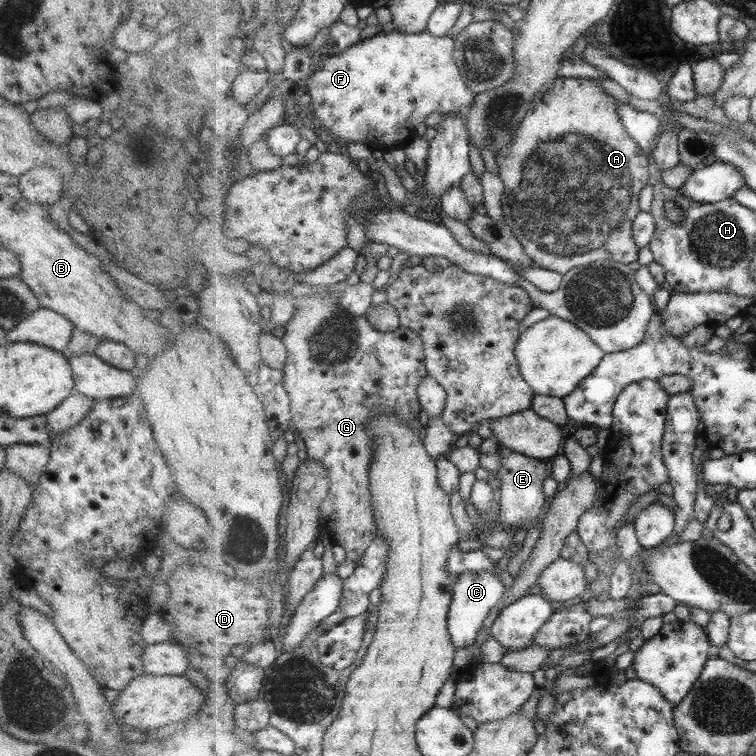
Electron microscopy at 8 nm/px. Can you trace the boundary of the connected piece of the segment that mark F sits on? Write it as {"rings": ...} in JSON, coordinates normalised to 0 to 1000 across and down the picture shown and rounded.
{"rings":[[[524,38],[513,45],[501,42],[476,53],[454,69],[434,71],[409,103],[399,124],[407,126],[414,143],[414,163],[430,169],[459,188],[480,188],[493,200],[515,201],[536,197],[550,180],[554,164],[573,148],[595,151],[622,143],[630,123],[612,103],[602,71],[602,52],[595,46],[579,49],[566,40],[533,44]]]}

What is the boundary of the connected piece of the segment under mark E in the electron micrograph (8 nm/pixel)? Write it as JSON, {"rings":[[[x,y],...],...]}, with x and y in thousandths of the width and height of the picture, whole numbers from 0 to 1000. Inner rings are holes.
{"rings":[[[661,587],[655,597],[663,606],[660,608],[663,616],[657,622],[664,653],[663,692],[668,696],[683,697],[693,690],[708,688],[716,680],[721,664],[725,664],[725,656],[721,656],[718,651],[718,638],[721,632],[729,630],[728,612],[721,614],[716,607],[694,603]]]}

